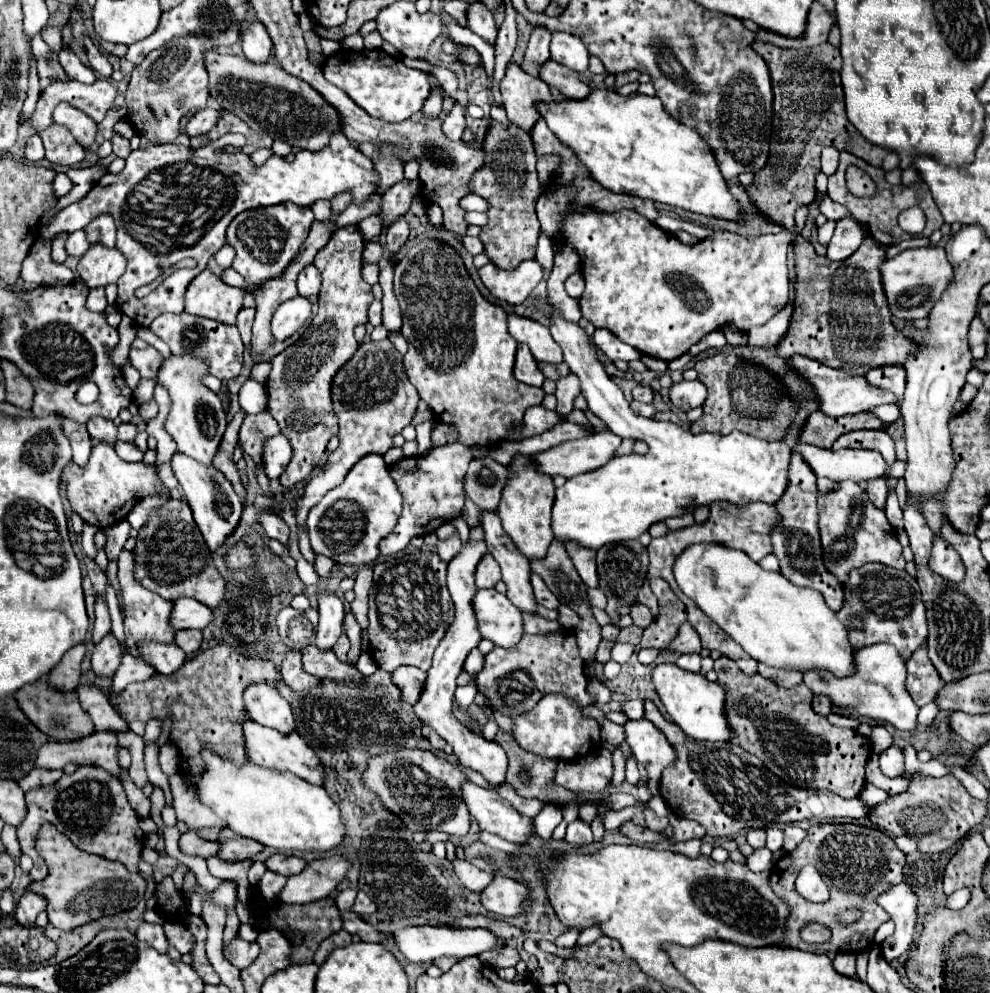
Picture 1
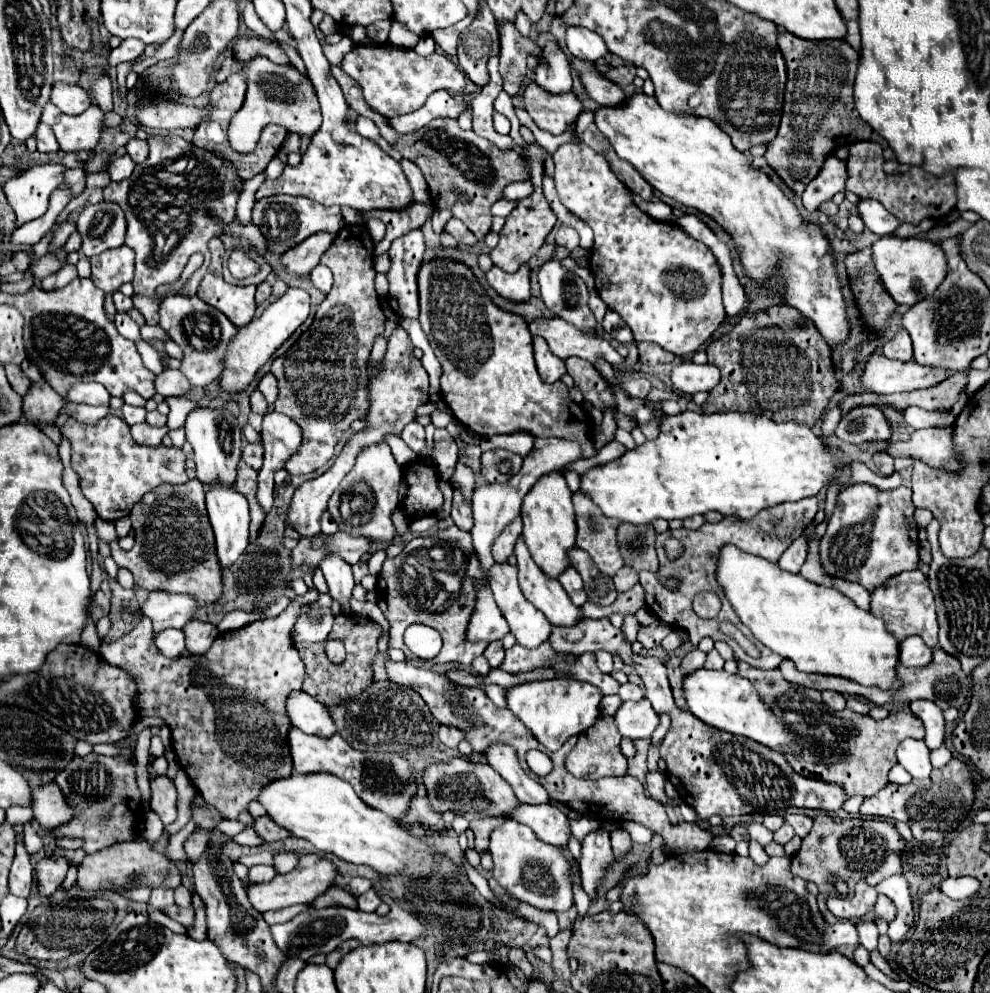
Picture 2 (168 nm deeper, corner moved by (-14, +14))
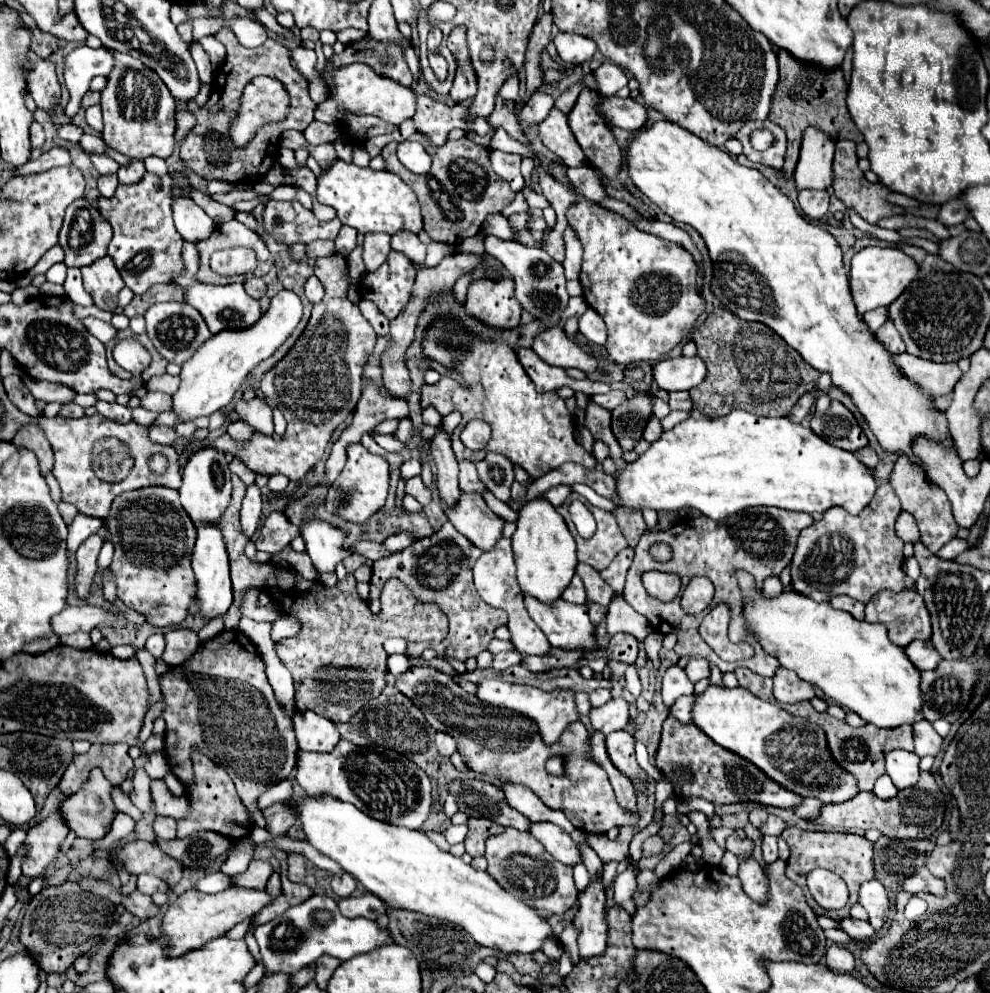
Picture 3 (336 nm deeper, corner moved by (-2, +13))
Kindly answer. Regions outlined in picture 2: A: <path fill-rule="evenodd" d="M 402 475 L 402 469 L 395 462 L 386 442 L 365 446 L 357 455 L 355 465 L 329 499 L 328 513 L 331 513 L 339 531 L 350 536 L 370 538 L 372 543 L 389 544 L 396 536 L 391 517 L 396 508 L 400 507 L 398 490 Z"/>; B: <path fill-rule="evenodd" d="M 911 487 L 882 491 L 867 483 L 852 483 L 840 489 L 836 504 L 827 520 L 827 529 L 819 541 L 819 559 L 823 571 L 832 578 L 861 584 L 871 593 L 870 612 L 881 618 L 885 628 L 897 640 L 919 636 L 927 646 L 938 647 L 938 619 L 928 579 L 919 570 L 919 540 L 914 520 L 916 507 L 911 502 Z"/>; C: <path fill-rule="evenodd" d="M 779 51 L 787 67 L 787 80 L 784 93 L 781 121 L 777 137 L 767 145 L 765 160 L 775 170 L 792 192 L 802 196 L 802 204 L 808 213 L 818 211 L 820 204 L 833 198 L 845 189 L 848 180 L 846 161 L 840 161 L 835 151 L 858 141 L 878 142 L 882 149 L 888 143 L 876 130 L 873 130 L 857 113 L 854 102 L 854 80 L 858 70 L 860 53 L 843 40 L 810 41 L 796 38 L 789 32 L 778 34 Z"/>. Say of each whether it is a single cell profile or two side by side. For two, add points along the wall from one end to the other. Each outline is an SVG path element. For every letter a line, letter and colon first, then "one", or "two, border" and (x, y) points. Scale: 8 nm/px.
A: one
B: two, border (918, 569), (904, 570), (893, 575), (871, 593)
C: two, border (834, 151), (824, 159), (818, 172), (802, 191), (802, 195)

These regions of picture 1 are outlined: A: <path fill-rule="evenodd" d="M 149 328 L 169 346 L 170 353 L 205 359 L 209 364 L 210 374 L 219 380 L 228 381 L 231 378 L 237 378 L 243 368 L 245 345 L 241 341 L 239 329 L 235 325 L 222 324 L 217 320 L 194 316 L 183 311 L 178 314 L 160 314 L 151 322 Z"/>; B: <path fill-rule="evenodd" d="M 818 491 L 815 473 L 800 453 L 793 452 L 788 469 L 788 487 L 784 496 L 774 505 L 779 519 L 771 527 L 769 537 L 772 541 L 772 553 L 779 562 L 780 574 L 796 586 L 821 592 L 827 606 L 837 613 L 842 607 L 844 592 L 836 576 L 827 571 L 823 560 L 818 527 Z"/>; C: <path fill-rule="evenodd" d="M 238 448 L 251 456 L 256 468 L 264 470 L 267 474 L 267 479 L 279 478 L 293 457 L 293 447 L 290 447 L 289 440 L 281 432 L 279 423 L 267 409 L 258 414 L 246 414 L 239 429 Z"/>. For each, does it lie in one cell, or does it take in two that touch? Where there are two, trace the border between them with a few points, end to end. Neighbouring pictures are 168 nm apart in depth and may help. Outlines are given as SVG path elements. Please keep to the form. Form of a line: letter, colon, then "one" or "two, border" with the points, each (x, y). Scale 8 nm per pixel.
A: one
B: one
C: two, border (281, 433), (272, 435), (264, 443), (261, 453), (261, 462), (264, 469)

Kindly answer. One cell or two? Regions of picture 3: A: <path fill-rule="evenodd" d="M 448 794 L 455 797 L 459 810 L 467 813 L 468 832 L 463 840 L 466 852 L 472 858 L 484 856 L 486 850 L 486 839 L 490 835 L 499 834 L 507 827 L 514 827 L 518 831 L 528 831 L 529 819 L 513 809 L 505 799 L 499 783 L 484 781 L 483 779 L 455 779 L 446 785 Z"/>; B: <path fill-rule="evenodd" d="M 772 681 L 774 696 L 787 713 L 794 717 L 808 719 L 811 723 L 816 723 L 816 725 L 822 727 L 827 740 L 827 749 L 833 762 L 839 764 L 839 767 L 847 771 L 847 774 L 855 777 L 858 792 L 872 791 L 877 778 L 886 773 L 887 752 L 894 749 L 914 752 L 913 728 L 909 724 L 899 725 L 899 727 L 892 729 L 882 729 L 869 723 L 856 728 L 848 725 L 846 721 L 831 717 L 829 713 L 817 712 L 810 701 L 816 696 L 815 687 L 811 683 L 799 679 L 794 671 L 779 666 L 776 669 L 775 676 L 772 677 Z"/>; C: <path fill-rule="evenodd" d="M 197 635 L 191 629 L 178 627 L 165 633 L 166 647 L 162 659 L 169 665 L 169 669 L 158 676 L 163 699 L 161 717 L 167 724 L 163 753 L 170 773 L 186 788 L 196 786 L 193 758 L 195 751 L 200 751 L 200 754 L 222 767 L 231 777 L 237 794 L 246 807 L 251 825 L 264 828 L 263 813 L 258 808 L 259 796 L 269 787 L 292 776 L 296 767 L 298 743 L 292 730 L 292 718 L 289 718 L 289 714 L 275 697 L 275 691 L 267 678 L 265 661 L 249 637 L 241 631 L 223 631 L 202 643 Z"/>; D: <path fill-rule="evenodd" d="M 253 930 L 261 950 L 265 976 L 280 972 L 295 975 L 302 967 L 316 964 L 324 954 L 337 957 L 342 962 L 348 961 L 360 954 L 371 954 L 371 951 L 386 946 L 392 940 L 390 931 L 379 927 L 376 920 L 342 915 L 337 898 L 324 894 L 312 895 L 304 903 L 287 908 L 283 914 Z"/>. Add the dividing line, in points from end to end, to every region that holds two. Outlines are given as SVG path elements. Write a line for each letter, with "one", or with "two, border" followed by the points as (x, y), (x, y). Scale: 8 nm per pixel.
A: two, border (469, 817), (484, 817), (506, 827)
B: two, border (809, 700), (806, 699), (792, 703), (784, 702), (781, 704)
C: two, border (201, 642), (195, 652), (185, 662), (169, 666)
D: one

